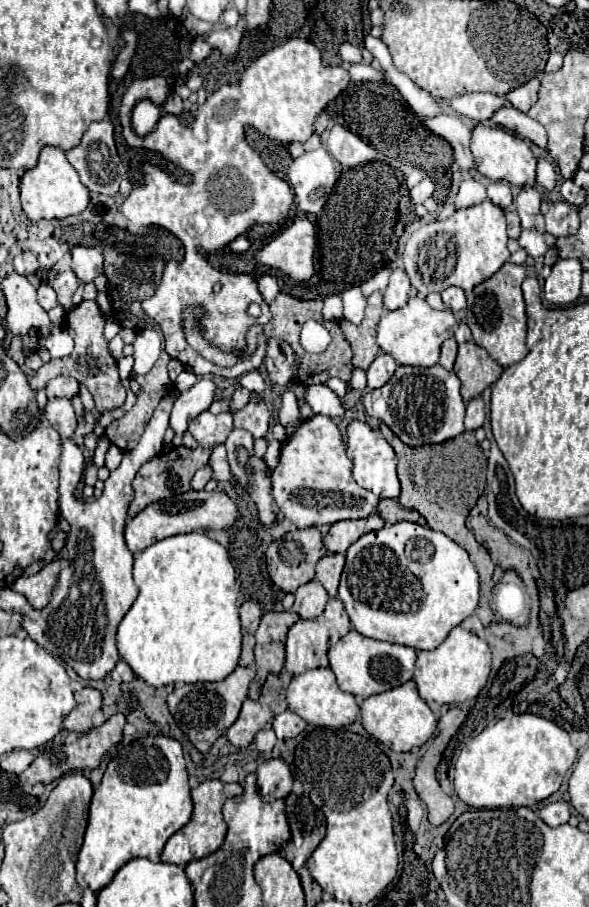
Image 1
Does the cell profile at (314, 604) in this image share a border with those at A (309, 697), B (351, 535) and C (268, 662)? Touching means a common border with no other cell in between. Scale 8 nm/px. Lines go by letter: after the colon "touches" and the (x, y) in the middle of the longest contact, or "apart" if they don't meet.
A: apart
B: apart
C: touches (296, 613)

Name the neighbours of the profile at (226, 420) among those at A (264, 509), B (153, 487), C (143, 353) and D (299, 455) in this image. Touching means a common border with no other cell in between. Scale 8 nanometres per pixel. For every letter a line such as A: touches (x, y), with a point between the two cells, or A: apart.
A: touches (228, 435)
B: touches (205, 447)
C: apart
D: apart

